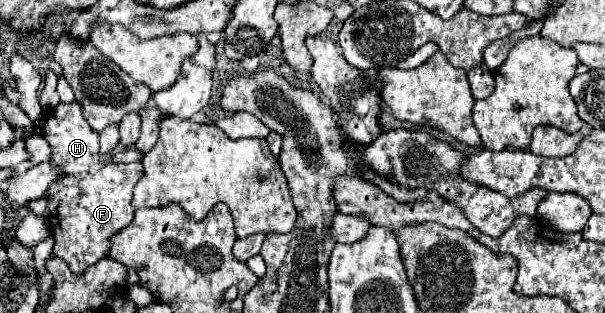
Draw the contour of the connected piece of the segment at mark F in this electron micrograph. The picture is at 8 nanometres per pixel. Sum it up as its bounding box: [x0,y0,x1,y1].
[46,164,142,274]

